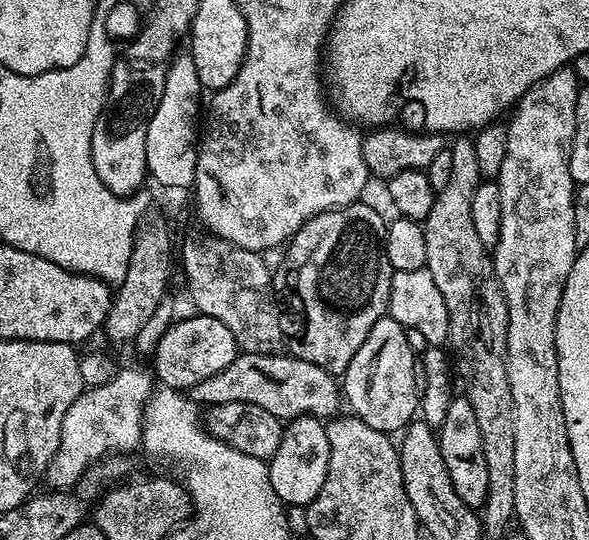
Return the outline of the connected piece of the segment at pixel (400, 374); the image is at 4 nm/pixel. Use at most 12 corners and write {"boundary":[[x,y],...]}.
{"boundary":[[388,315],[352,355],[349,412],[387,435],[420,409],[416,354]]}

